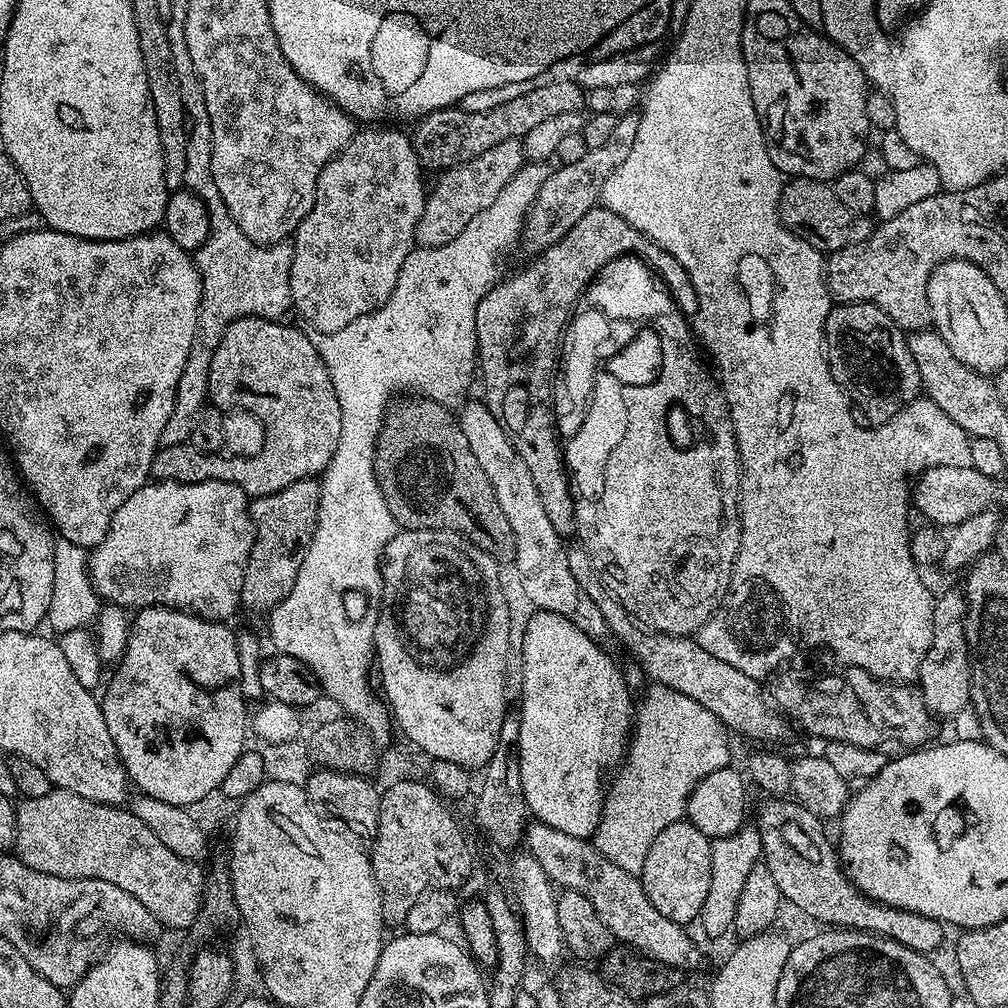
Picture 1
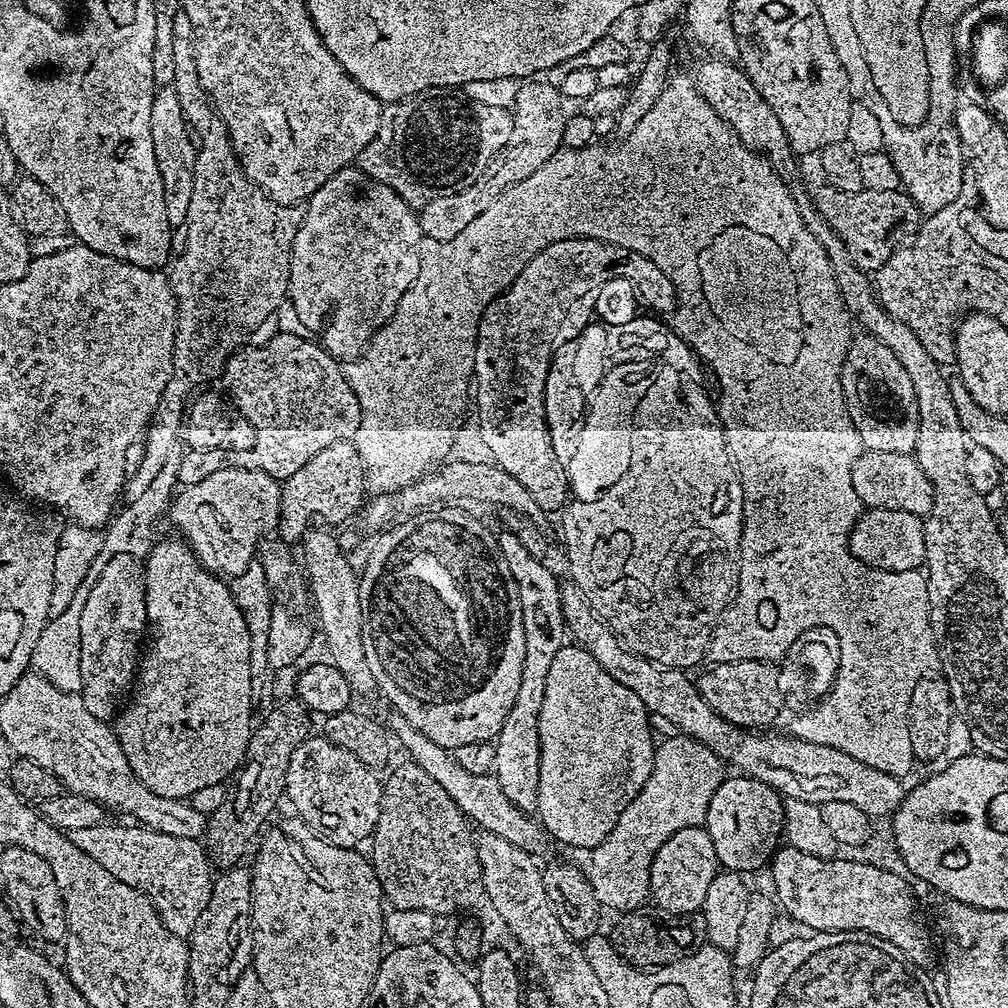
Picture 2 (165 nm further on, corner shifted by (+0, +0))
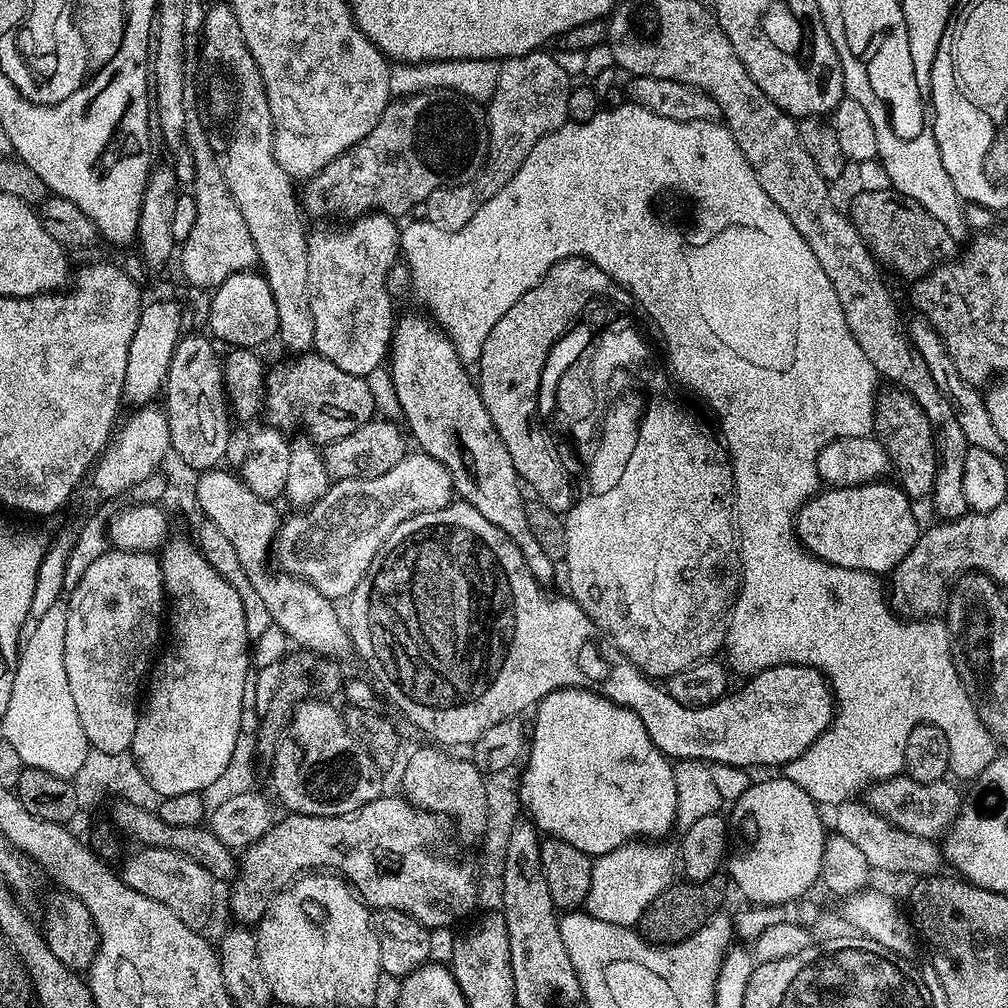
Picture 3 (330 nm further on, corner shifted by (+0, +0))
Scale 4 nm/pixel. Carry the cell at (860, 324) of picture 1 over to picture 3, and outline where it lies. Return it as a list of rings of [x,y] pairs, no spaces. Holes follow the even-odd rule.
[[[888,386],[876,397],[876,426],[874,435],[886,450],[888,463],[894,469],[895,479],[905,494],[913,501],[931,497],[934,478],[936,477],[936,447],[932,437],[930,422],[922,414],[922,406],[914,402],[910,394],[901,388]]]

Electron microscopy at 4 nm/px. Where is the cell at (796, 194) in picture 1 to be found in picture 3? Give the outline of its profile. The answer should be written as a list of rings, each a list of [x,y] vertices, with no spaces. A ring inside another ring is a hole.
[[[895,190],[857,191],[852,200],[850,219],[864,244],[881,265],[889,264],[908,282],[915,282],[928,275],[933,268],[943,264],[957,255],[958,242],[918,202],[901,196]],[[884,263],[884,264],[883,264]]]

